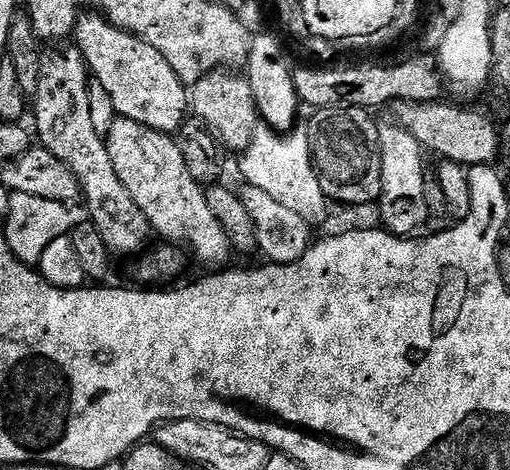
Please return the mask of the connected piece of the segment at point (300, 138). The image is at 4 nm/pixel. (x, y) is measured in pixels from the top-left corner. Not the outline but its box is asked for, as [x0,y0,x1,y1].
[241,127,329,227]

